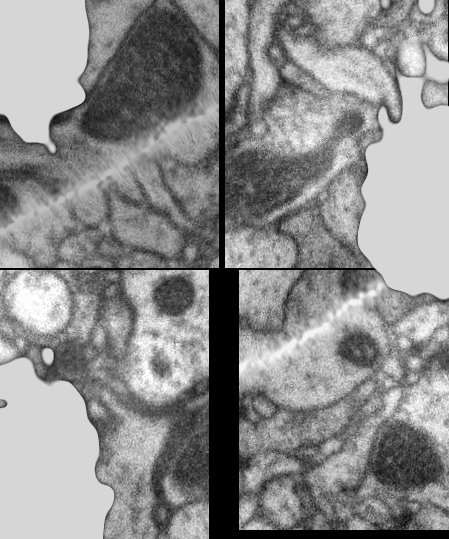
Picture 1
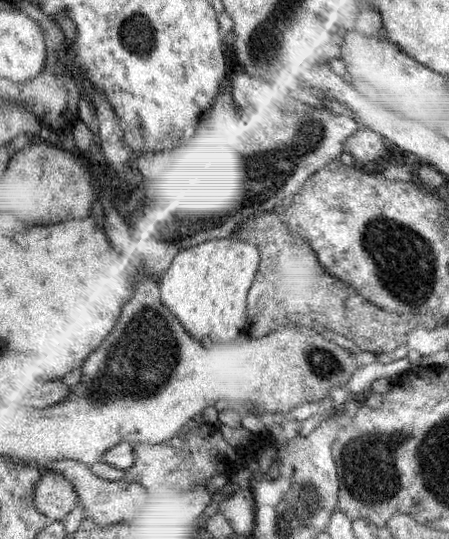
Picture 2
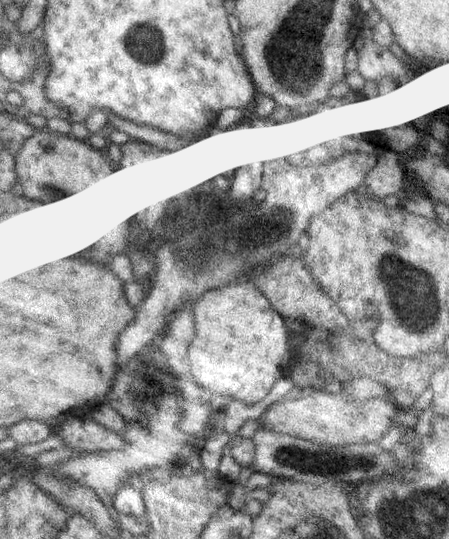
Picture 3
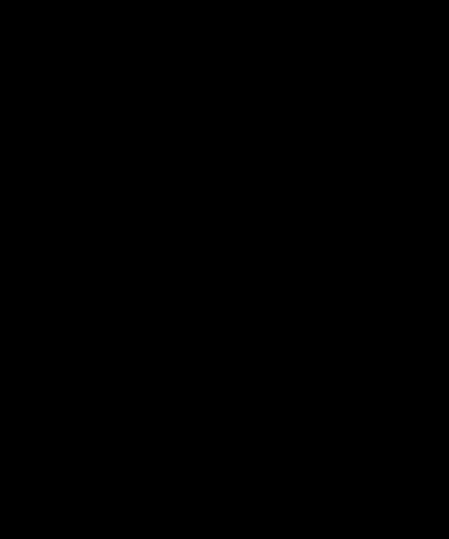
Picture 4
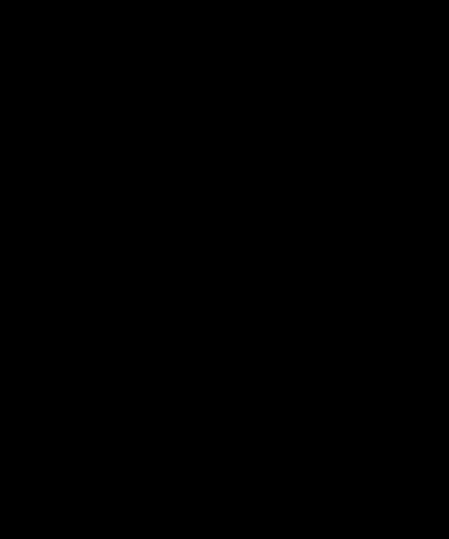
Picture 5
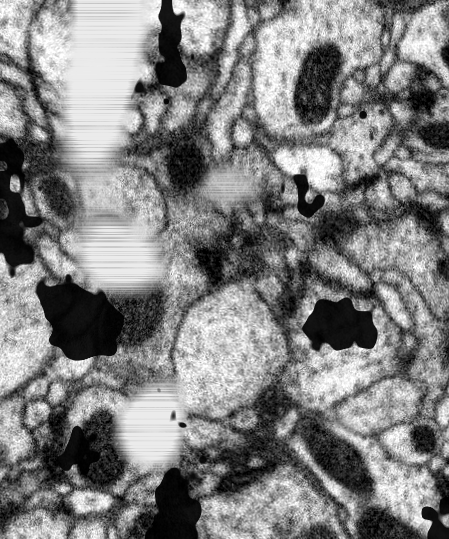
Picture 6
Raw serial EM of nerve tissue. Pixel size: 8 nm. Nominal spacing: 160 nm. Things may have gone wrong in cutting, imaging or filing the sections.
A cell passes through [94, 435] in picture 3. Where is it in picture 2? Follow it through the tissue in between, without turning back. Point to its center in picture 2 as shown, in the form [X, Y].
[41, 394]

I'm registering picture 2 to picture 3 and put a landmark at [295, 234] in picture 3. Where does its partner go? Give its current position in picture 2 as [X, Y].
[272, 188]

